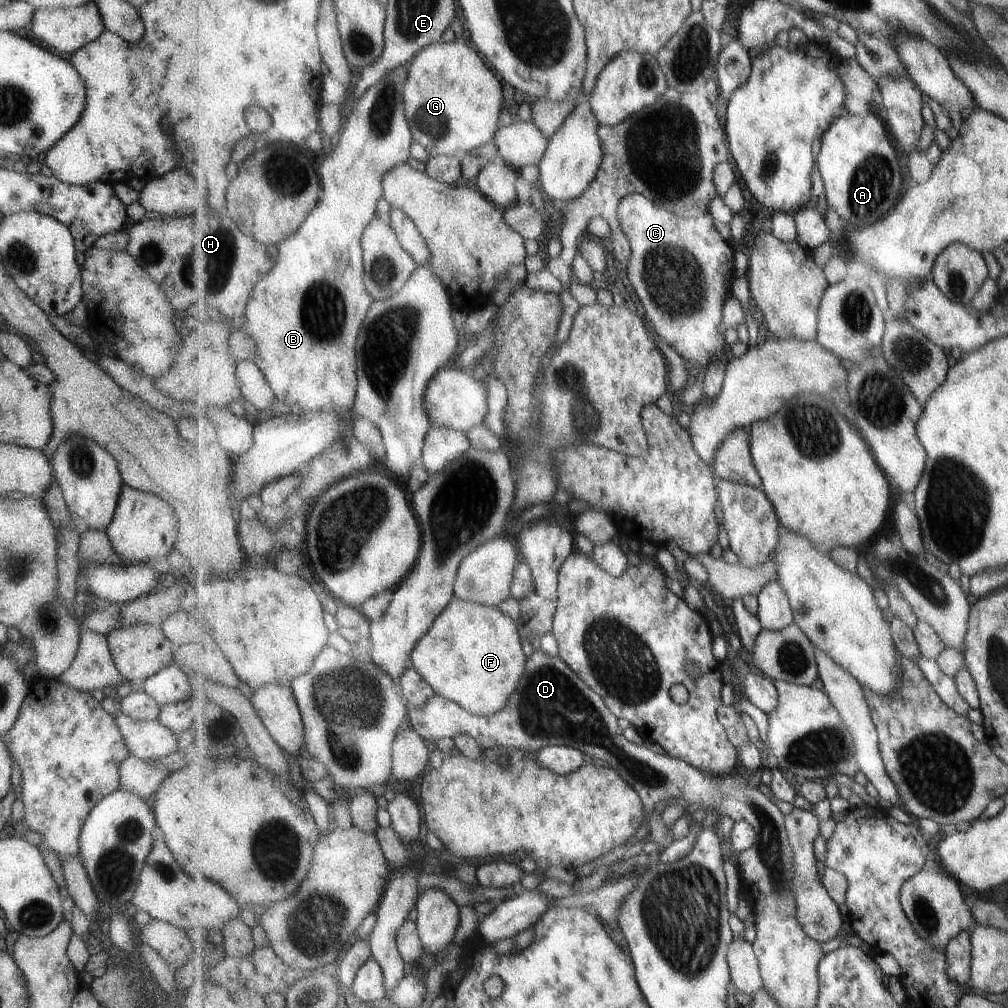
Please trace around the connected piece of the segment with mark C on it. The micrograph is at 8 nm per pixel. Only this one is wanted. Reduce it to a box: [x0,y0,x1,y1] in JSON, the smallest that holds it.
[617,193,735,370]

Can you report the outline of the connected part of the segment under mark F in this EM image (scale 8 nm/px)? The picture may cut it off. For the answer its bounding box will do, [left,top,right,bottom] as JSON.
[411,597,528,715]

